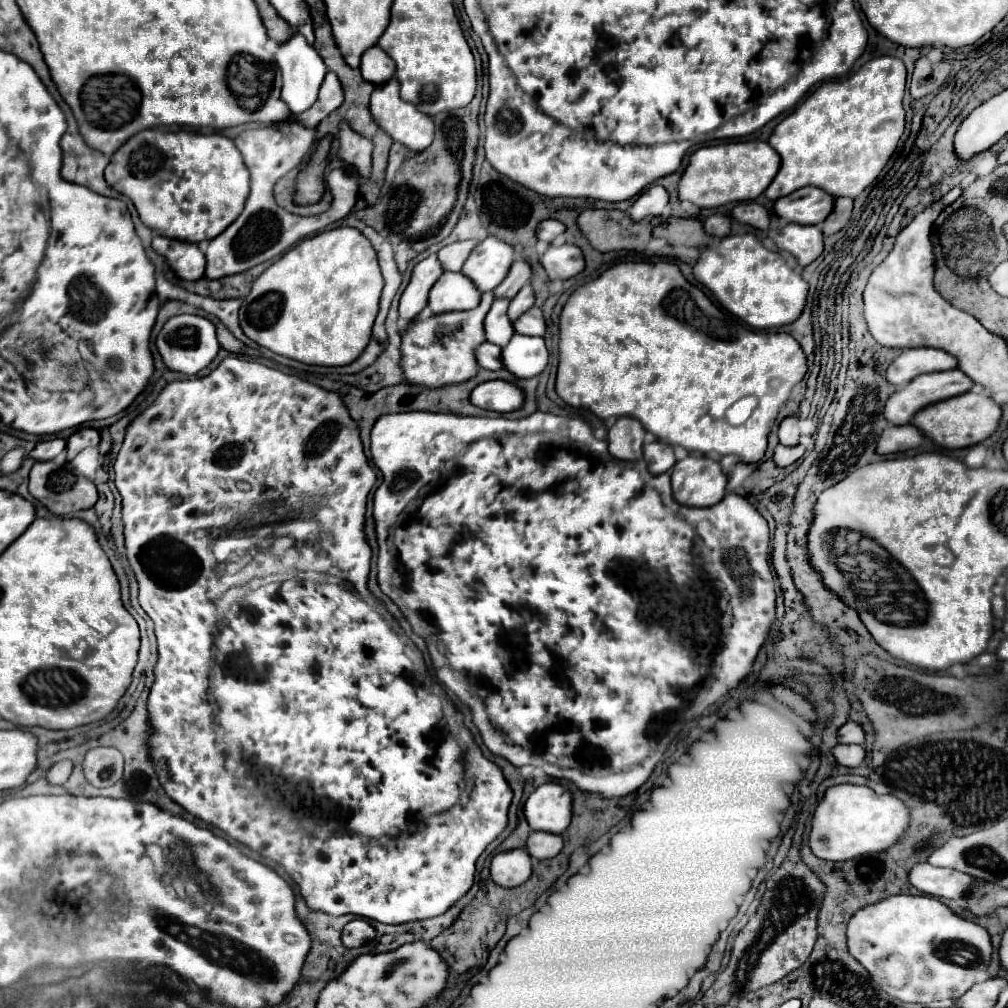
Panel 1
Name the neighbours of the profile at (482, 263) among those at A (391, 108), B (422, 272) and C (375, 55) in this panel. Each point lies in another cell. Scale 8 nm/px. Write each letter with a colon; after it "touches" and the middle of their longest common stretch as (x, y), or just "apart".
A: apart
B: apart
C: apart

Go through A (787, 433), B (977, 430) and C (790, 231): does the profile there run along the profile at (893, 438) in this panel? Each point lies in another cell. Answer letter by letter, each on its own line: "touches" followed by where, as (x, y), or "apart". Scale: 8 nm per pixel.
A: apart
B: touches (918, 429)
C: apart

